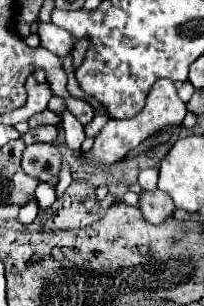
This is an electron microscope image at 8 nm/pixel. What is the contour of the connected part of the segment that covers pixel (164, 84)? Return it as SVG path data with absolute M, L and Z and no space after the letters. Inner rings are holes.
M159 79L149 95L147 95L147 105L143 107L141 113L137 113L135 117L131 119L109 119L107 125L99 131L99 135L95 137L95 145L89 149L89 151L81 151L75 159L79 163L87 163L87 165L93 165L95 169L107 169L119 161L123 161L127 157L129 151L133 151L135 147L139 147L149 135L157 133L159 129L167 127L167 125L181 125L183 123L183 117L187 113L187 107L185 103L177 97L177 89L173 85L173 81L169 79Z

